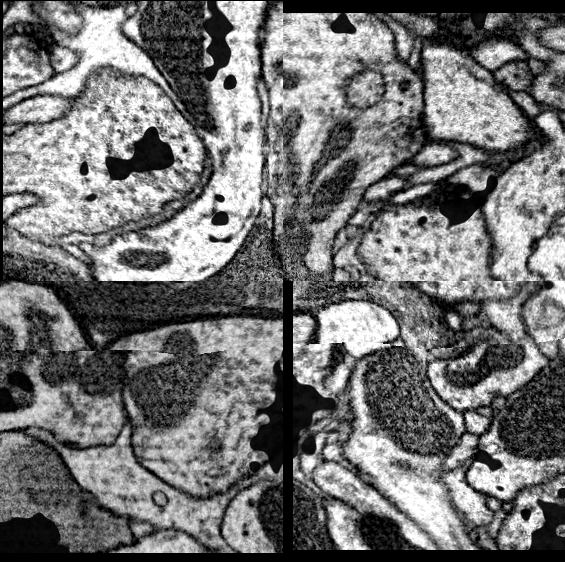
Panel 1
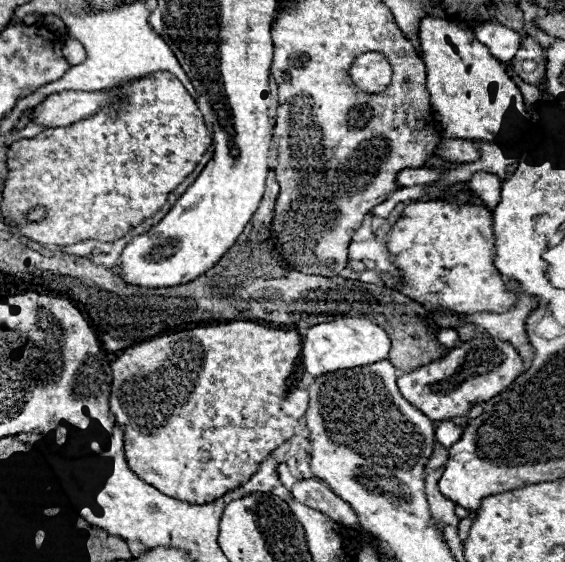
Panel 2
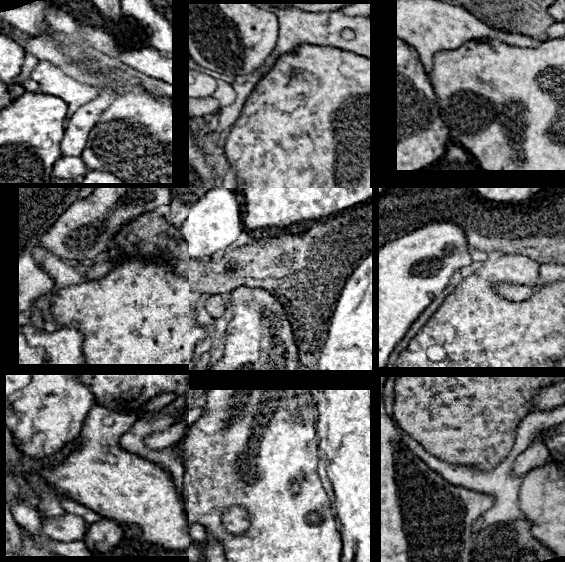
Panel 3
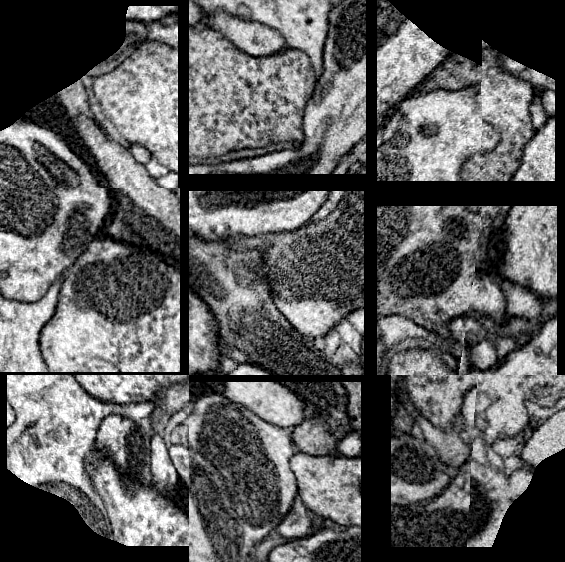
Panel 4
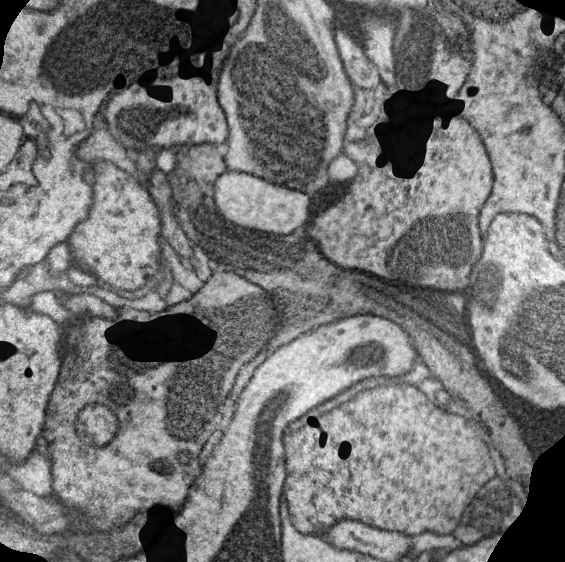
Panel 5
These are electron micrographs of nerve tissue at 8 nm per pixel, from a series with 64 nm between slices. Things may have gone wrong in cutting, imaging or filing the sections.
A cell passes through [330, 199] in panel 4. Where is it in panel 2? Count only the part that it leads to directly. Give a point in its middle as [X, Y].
[244, 284]

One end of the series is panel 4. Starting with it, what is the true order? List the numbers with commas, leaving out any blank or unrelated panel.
4, 5, 2, 1, 3

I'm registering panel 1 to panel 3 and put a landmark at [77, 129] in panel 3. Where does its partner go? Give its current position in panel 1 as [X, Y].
[461, 455]

